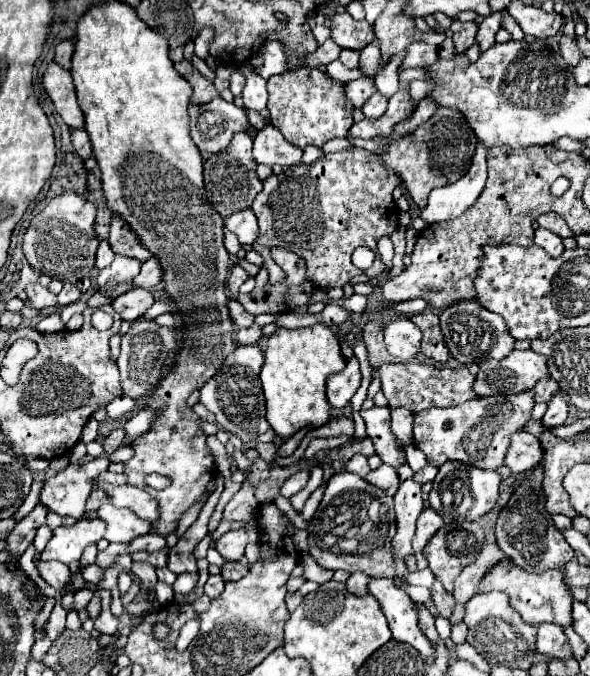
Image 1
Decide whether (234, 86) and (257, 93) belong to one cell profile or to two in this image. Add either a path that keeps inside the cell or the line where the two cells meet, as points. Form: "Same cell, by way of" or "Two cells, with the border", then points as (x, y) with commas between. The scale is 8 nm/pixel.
Two cells, with the border (237, 69), (240, 72), (242, 72), (246, 77), (246, 84), (243, 88), (242, 96)

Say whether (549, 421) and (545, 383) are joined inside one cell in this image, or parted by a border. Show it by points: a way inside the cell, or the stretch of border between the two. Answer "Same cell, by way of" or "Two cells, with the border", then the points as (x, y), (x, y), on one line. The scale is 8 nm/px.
Two cells, with the border (548, 403), (549, 400), (552, 397), (554, 397), (554, 395), (558, 391), (560, 391)

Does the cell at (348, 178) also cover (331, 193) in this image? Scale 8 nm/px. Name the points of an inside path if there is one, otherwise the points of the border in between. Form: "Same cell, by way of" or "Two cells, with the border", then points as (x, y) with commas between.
Same cell, by way of (340, 186)

